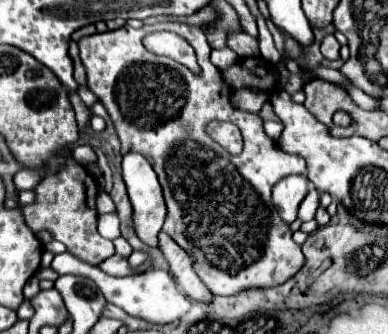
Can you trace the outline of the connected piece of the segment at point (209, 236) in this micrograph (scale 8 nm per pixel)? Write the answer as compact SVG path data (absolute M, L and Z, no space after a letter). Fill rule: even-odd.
M161 22L153 26L141 26L139 30L125 24L123 28L83 36L79 40L79 56L87 72L87 88L109 112L111 122L117 128L121 154L131 151L145 156L163 156L153 158L153 164L161 170L161 186L165 192L165 232L193 258L193 268L203 284L217 296L229 296L245 288L279 286L303 268L305 256L293 242L289 226L279 218L275 206L271 204L271 188L289 174L305 172L305 160L283 152L265 134L263 120L257 114L233 108L229 100L233 90L221 80L221 72L209 62L209 52L211 48L203 30L183 22ZM155 30L171 30L181 34L195 48L197 62L205 74L195 76L175 60L147 52L141 44L141 38ZM209 120L227 120L241 130L243 152L239 156L231 156L205 134L205 124Z

